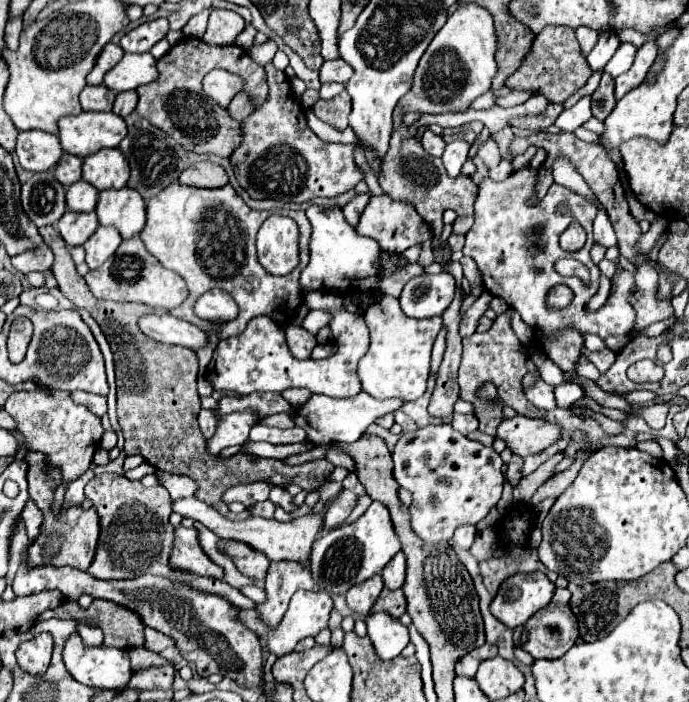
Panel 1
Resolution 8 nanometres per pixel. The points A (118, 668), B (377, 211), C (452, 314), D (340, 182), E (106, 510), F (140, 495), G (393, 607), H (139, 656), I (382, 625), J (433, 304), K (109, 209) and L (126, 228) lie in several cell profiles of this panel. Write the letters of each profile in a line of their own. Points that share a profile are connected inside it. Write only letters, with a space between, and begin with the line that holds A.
A
B
C
D
E F
G
H
I
J
K L

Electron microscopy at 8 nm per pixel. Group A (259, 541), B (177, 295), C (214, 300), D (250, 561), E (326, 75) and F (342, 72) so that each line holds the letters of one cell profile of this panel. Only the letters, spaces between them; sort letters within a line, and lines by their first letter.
A
B
C
D
E F

